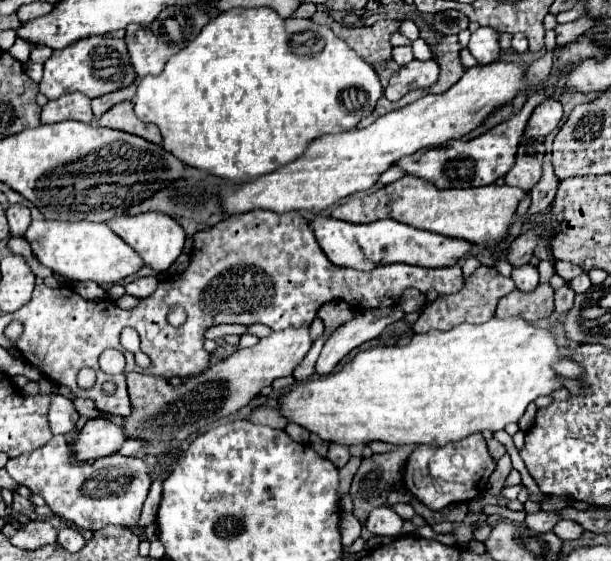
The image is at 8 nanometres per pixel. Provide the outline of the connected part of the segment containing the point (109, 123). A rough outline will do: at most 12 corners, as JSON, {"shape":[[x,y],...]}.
{"shape":[[133,103],[113,105],[97,121],[101,127],[161,143],[157,125],[143,123]]}

